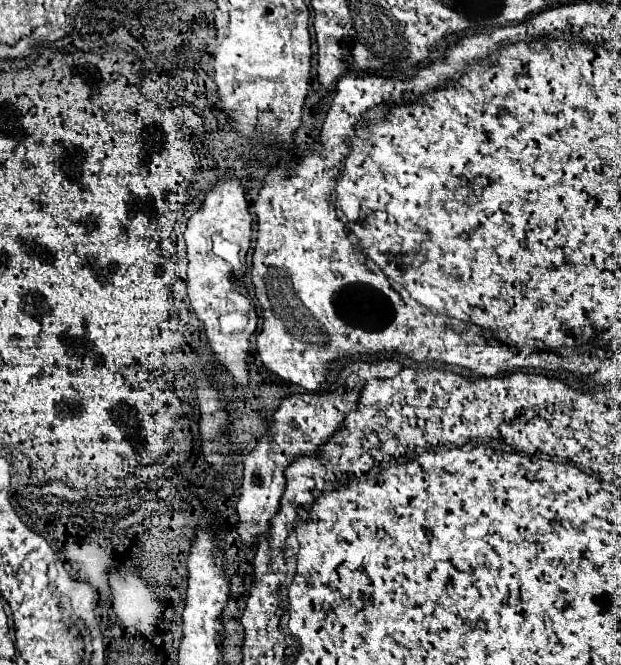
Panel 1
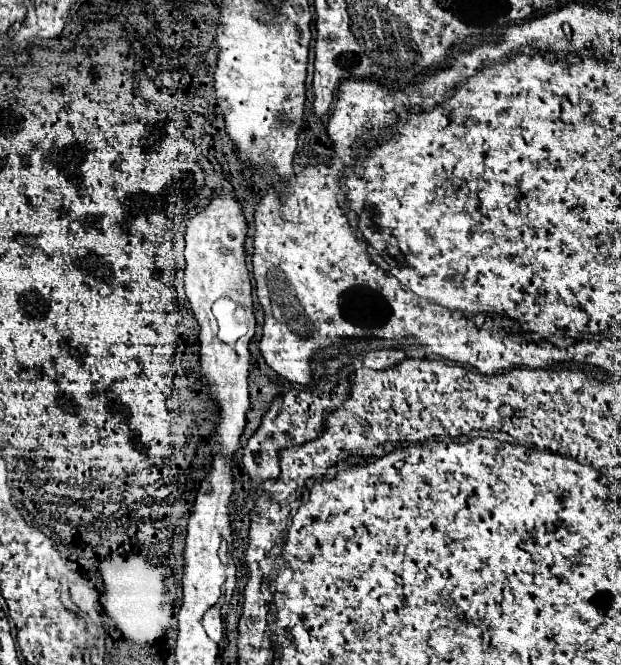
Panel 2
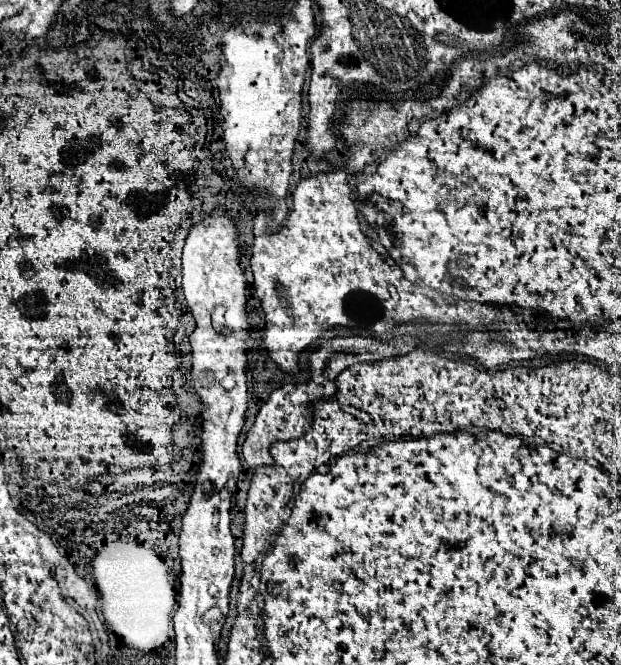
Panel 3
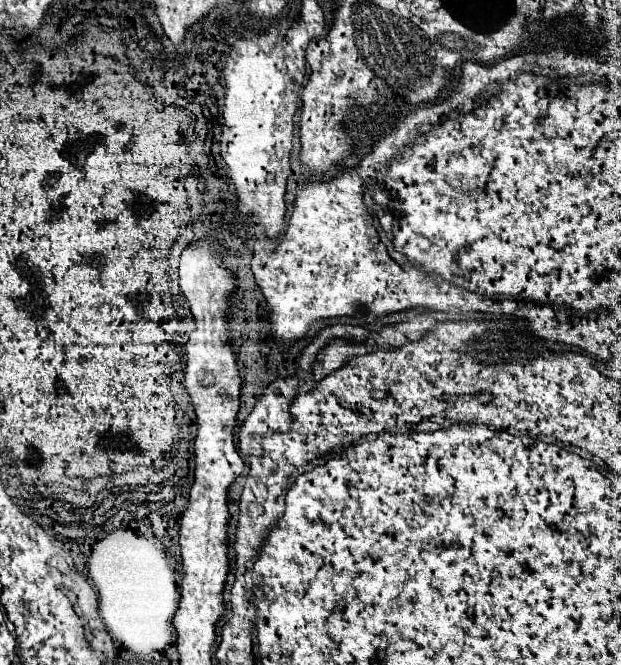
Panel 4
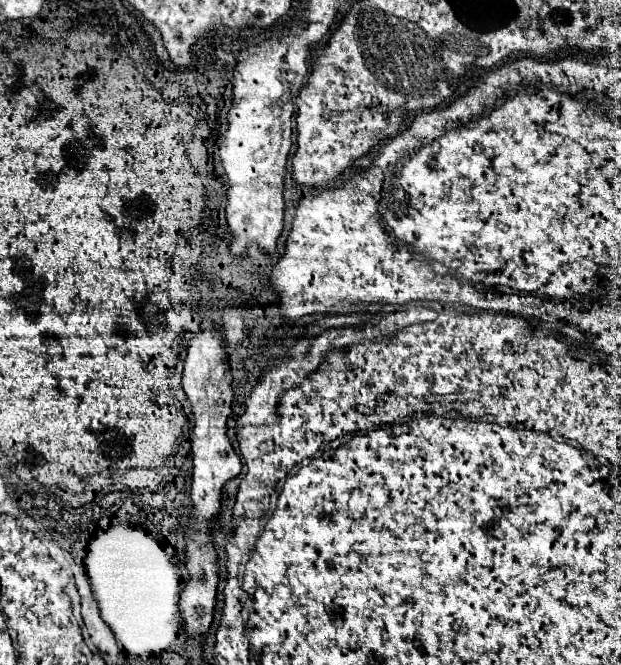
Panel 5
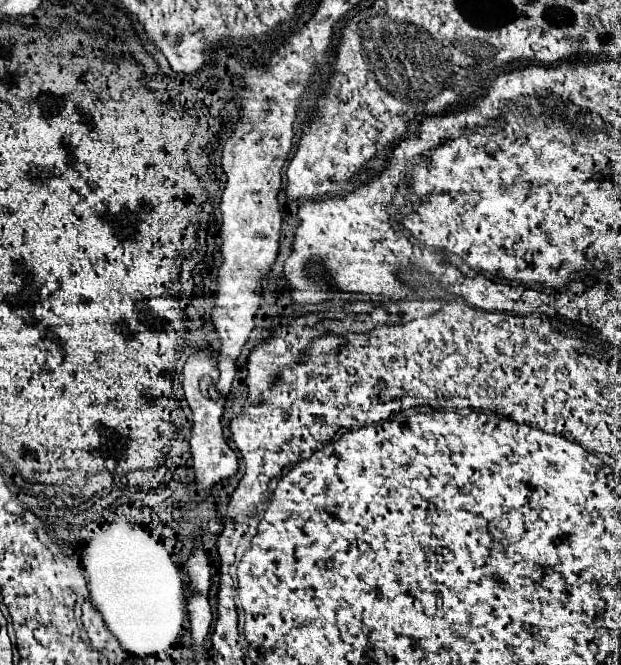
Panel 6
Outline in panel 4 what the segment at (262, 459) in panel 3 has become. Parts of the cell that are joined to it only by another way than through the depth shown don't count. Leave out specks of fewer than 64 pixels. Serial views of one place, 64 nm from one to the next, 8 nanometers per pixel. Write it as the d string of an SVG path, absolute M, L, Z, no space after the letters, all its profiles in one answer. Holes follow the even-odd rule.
M286 376L282 380L278 378L270 386L266 386L262 396L256 398L250 416L238 426L242 454L262 454L262 448L258 446L262 434L286 430L286 426L290 426L290 398L294 398L294 392L306 392L298 390L298 384L298 376Z

